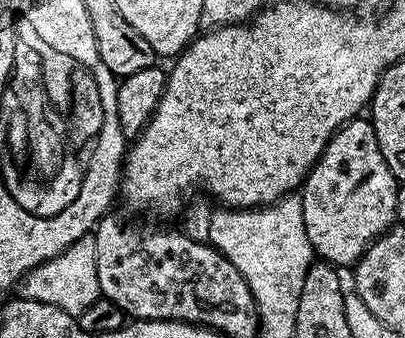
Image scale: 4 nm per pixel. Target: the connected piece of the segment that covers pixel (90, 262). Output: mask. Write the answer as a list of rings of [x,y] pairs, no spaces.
[[[92,234],[78,238],[78,242],[74,242],[60,256],[31,268],[18,285],[19,295],[25,300],[46,302],[46,306],[58,306],[58,310],[78,318],[82,310],[94,306],[94,302],[101,299],[98,257],[94,255],[95,241],[95,235]]]

